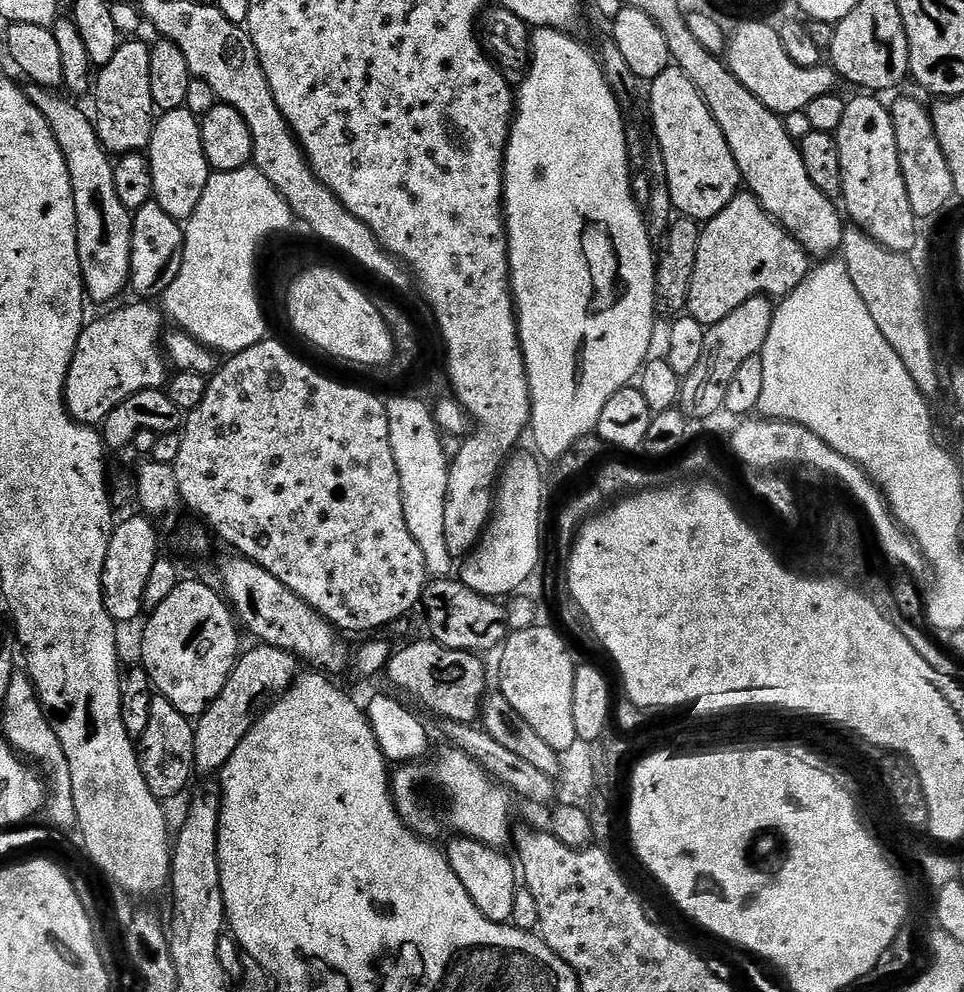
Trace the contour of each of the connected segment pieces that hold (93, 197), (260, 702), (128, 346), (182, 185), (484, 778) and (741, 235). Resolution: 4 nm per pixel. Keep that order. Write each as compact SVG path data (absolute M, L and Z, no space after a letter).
M33 82L27 85L26 91L28 100L42 114L42 118L46 118L66 158L66 166L70 170L70 186L74 190L78 258L84 290L91 303L93 300L96 304L104 304L114 299L123 288L127 289L132 278L132 216L118 198L115 189L113 157L102 146L93 117L89 113L87 116L76 105L79 103L75 99L69 98L63 91L44 88Z
M257 643L255 647L249 652L247 649L237 659L230 678L226 678L226 686L222 686L222 694L218 694L218 698L214 698L214 702L210 702L208 709L195 721L194 762L197 773L219 773L226 762L230 762L230 754L238 750L238 742L250 734L257 716L284 695L301 671L301 661L290 652L263 643Z
M152 302L128 304L117 312L108 312L96 321L85 323L78 346L70 362L64 401L68 413L79 424L103 425L104 419L135 392L160 390L170 379L170 365L162 347L166 316Z
M175 108L163 113L156 121L152 140L146 149L146 155L153 172L153 197L155 203L166 210L174 219L187 221L194 214L198 202L202 202L202 190L210 169L206 162L206 150L202 150L200 120L188 108Z
M445 747L427 758L401 763L397 767L400 769L391 773L390 791L401 822L429 842L439 841L439 836L469 836L492 848L503 849L514 832L513 793L462 749Z
M741 191L726 210L701 227L687 315L705 326L717 324L730 310L738 310L742 302L755 296L788 296L808 277L809 271L808 251L760 205L756 196Z

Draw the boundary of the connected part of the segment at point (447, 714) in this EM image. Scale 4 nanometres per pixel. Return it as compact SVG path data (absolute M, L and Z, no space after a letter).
M425 638L417 644L406 645L401 652L400 649L393 651L388 659L386 676L392 679L394 687L405 692L405 697L413 696L422 707L429 708L439 718L475 725L490 688L480 660L483 659L477 653L450 650L431 638Z

